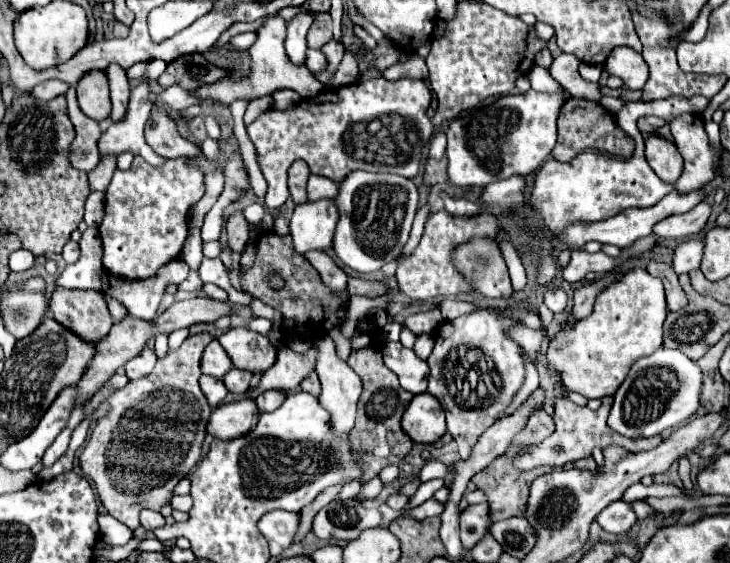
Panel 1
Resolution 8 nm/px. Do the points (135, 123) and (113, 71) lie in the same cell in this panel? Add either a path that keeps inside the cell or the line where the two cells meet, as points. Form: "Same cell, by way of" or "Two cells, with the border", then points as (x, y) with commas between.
Two cells, with the border (114, 122), (123, 120), (123, 117), (127, 112), (127, 107), (130, 101), (130, 92), (132, 90)

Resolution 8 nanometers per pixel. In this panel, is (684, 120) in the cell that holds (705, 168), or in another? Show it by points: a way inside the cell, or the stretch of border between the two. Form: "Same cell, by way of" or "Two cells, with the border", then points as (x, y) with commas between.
Same cell, by way of (705, 161)

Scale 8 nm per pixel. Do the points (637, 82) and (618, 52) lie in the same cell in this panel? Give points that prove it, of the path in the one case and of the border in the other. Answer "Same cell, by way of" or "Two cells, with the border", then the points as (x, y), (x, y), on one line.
Same cell, by way of (627, 67)

